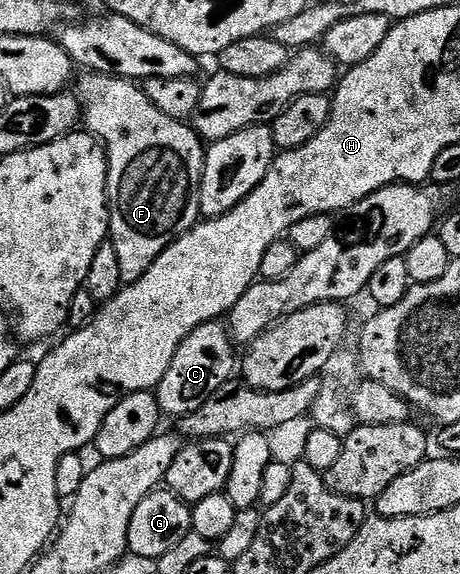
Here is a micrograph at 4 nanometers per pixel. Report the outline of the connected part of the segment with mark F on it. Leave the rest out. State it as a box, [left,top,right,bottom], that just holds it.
[80,75,205,285]

